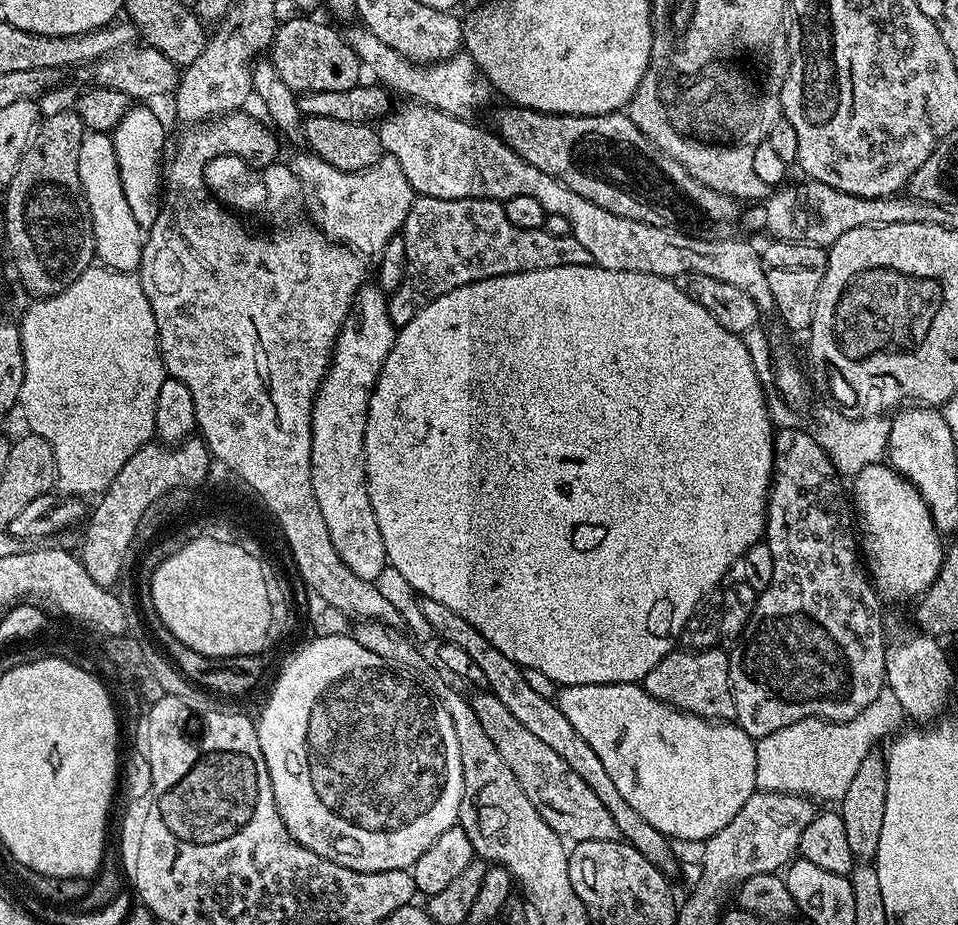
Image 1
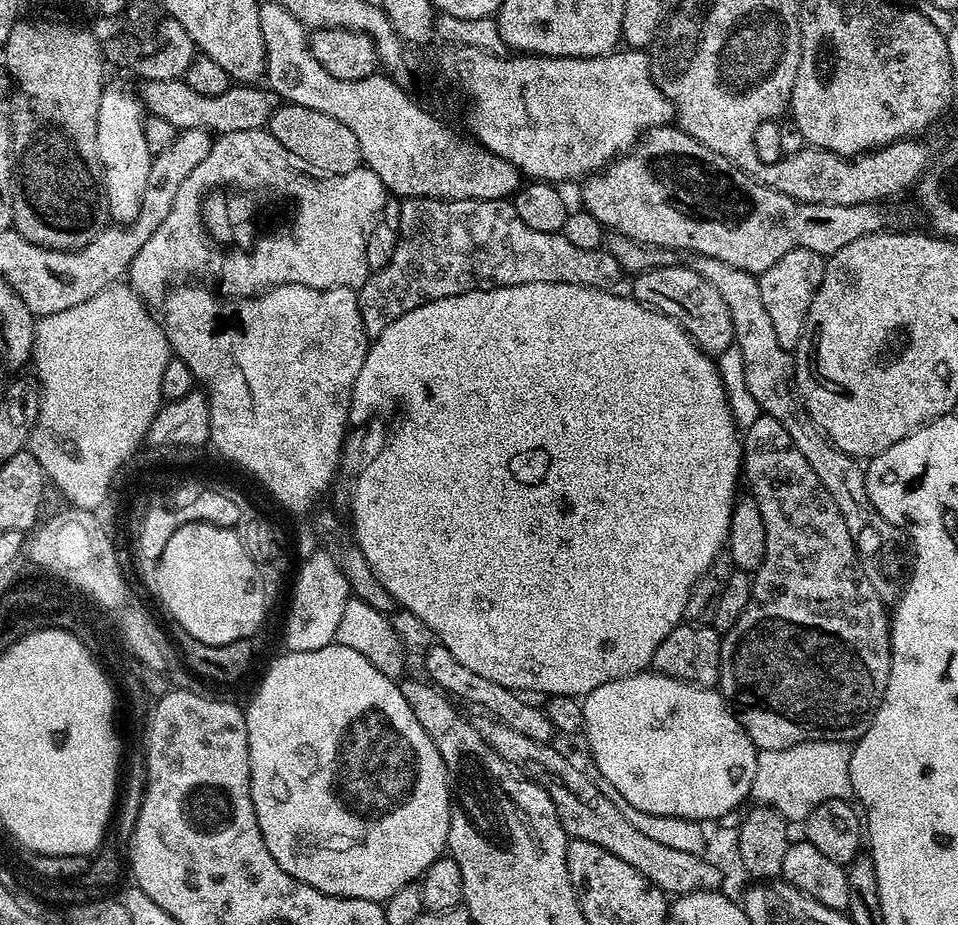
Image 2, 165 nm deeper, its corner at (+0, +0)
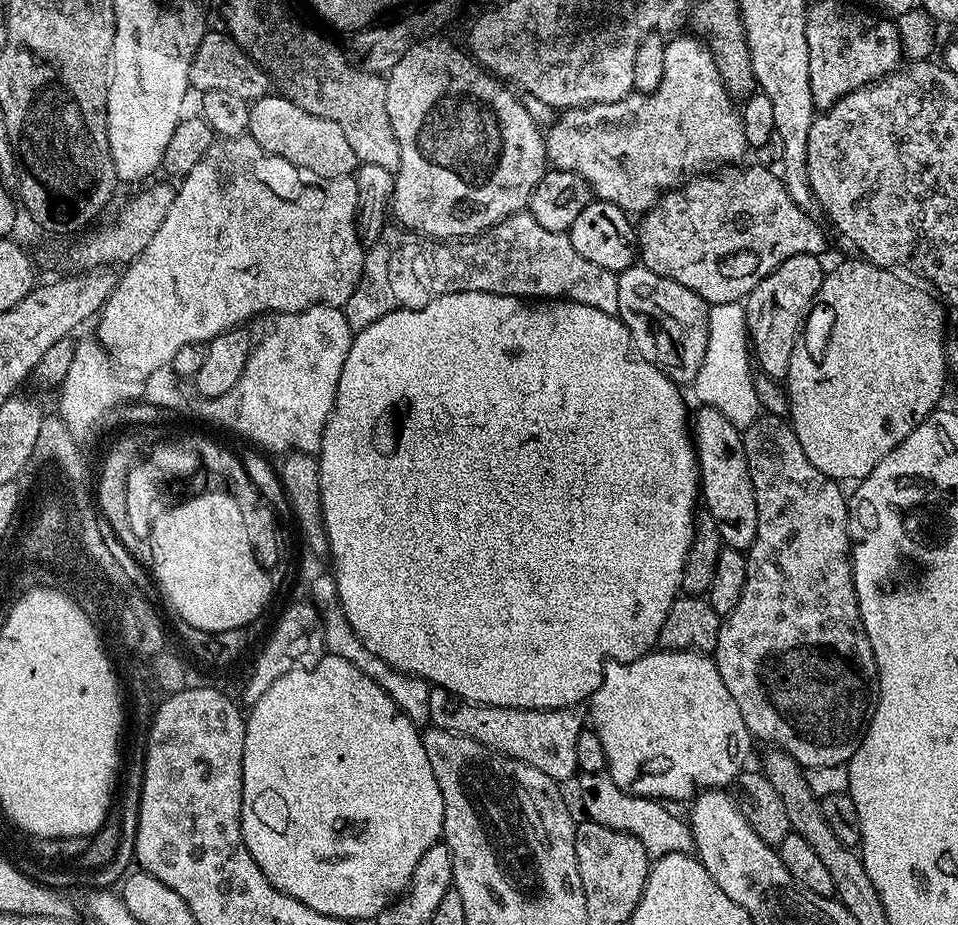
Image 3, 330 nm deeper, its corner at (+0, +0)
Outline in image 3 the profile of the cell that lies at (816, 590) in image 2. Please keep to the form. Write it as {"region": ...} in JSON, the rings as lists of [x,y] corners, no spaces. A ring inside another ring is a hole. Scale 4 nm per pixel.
{"region":[[[762,414],[751,426],[743,429],[742,435],[746,462],[750,466],[750,482],[754,482],[754,502],[758,502],[758,534],[754,534],[754,542],[746,549],[748,565],[746,586],[742,586],[742,598],[738,598],[738,606],[734,606],[734,610],[730,610],[730,614],[720,621],[720,633],[716,639],[714,653],[718,674],[722,674],[722,682],[726,682],[726,690],[730,698],[734,698],[742,714],[742,722],[746,722],[757,741],[765,740],[765,745],[781,748],[783,752],[793,756],[805,770],[847,765],[852,755],[859,750],[862,738],[874,718],[878,695],[874,650],[860,621],[858,598],[852,577],[852,540],[848,536],[849,497],[846,492],[844,496],[843,490],[840,489],[843,487],[837,481],[822,474],[822,470],[818,470],[812,465],[810,458],[806,458],[806,450],[802,450],[802,442],[798,442],[787,419]]]}

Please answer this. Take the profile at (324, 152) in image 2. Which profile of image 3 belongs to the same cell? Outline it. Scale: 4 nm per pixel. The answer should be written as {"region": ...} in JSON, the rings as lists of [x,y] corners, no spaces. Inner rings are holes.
{"region":[[[283,94],[266,95],[249,107],[247,135],[265,154],[282,158],[293,169],[300,171],[301,168],[317,176],[320,182],[352,176],[358,167],[354,149],[346,142],[346,134],[342,134],[338,122],[306,114],[306,110],[291,104]]]}

